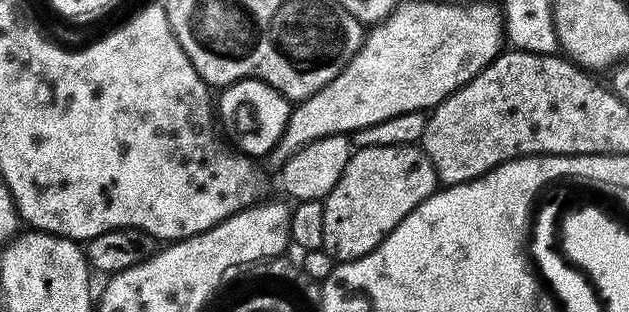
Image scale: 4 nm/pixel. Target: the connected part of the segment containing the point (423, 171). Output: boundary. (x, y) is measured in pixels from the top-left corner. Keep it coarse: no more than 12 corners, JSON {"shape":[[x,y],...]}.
{"shape":[[421,147],[357,149],[324,198],[323,251],[364,257],[433,195]]}

